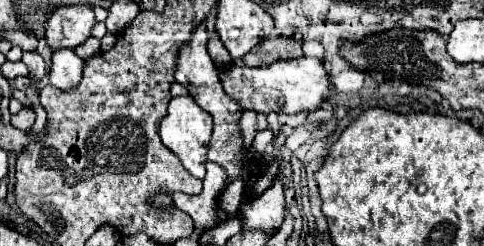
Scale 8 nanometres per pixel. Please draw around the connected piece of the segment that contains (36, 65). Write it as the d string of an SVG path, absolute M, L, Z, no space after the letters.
M36 51L24 53L24 55L22 55L22 61L24 61L26 67L30 69L30 77L32 77L32 79L42 79L42 77L46 75L46 63L44 63L44 59L42 59Z

